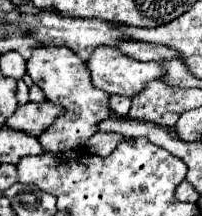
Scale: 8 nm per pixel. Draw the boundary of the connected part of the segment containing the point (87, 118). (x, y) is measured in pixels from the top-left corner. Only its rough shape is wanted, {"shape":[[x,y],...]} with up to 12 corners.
{"shape":[[35,47],[27,75],[67,109],[39,137],[53,153],[83,149],[111,115],[67,47]]}

